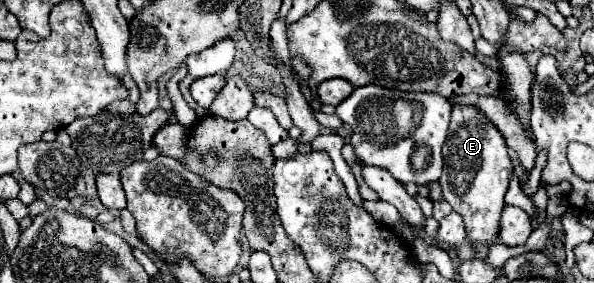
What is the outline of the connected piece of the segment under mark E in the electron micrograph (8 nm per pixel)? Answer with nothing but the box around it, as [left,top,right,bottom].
[440,107,512,245]

